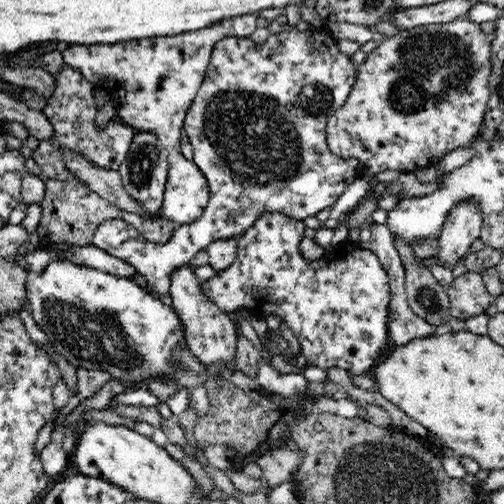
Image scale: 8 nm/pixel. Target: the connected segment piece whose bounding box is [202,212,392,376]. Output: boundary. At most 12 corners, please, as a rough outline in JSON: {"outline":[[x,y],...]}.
{"outline":[[264,214],[202,282],[276,316],[310,366],[366,376],[391,289],[348,240],[308,261],[302,219]]}

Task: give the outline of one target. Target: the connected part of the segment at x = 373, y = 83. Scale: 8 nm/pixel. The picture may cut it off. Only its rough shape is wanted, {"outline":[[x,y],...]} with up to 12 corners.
{"outline":[[468,14],[384,38],[326,145],[370,176],[468,146],[491,41]]}

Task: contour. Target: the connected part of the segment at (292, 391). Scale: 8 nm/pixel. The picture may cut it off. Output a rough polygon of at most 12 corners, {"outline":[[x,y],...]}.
{"outline":[[258,360],[254,378],[263,390],[296,403],[308,379],[282,374],[269,360]]}

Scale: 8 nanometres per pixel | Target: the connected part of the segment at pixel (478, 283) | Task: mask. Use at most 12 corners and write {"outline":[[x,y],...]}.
{"outline":[[481,274],[455,278],[447,289],[451,317],[485,312],[496,297]]}

